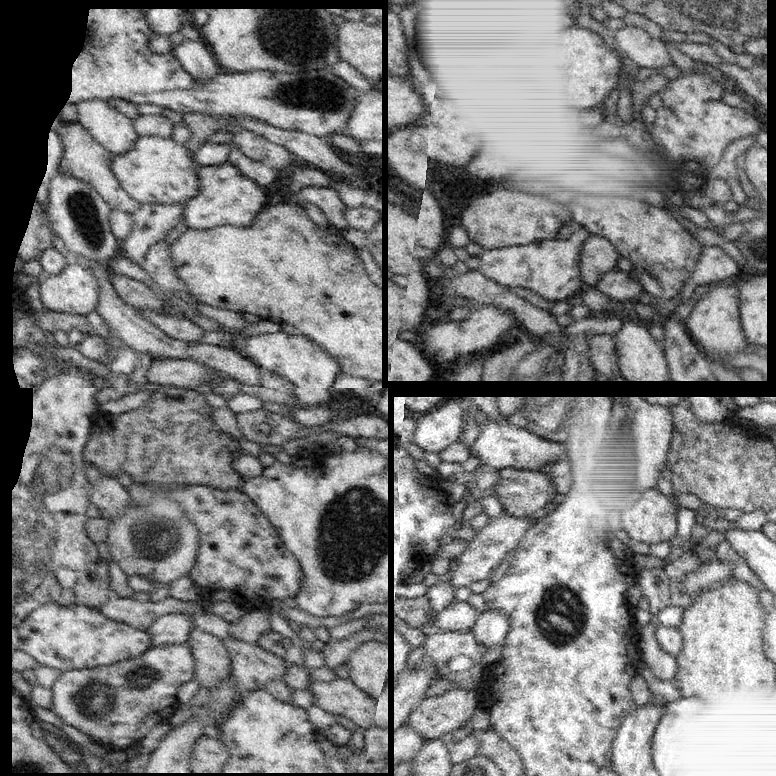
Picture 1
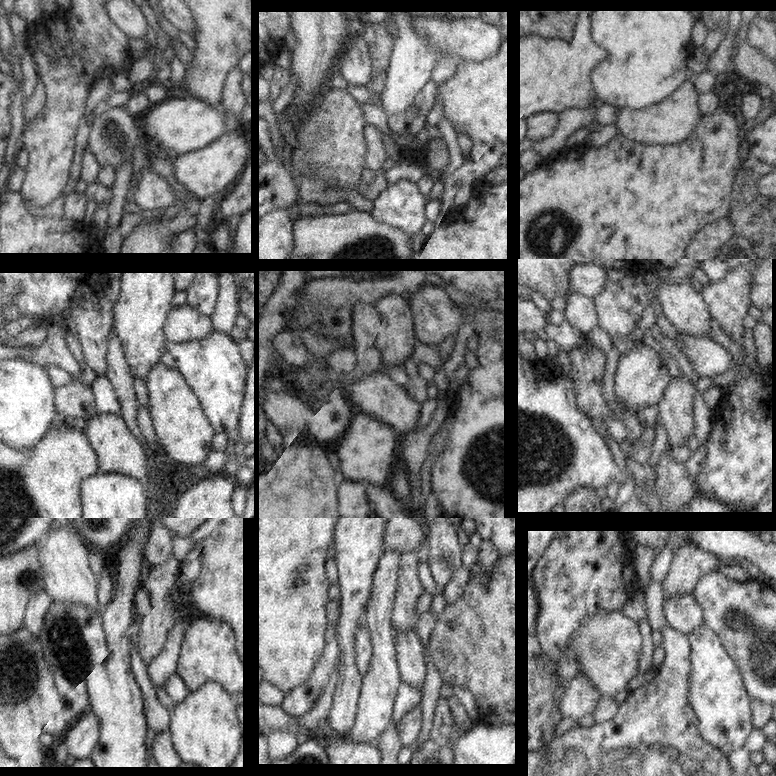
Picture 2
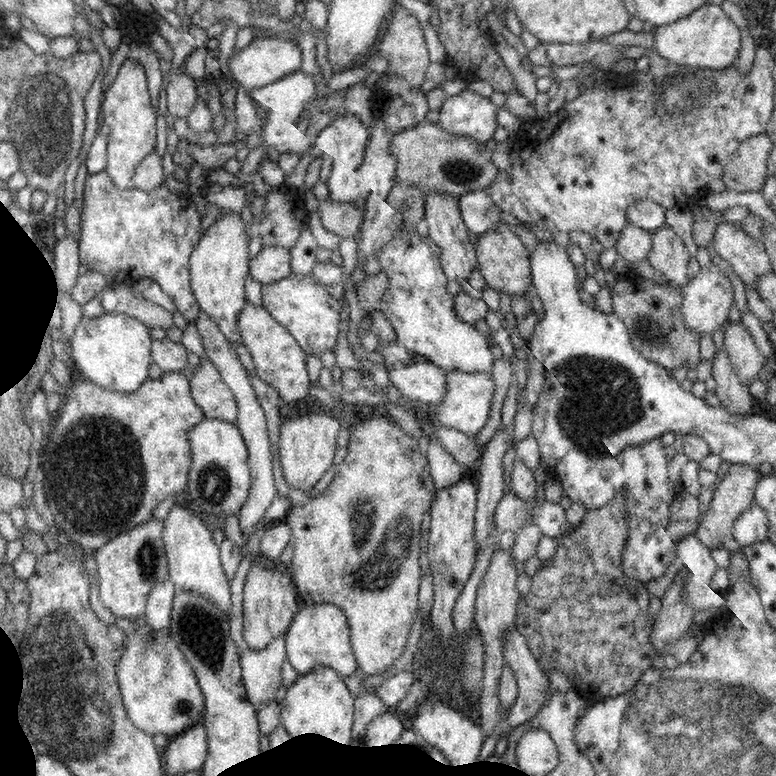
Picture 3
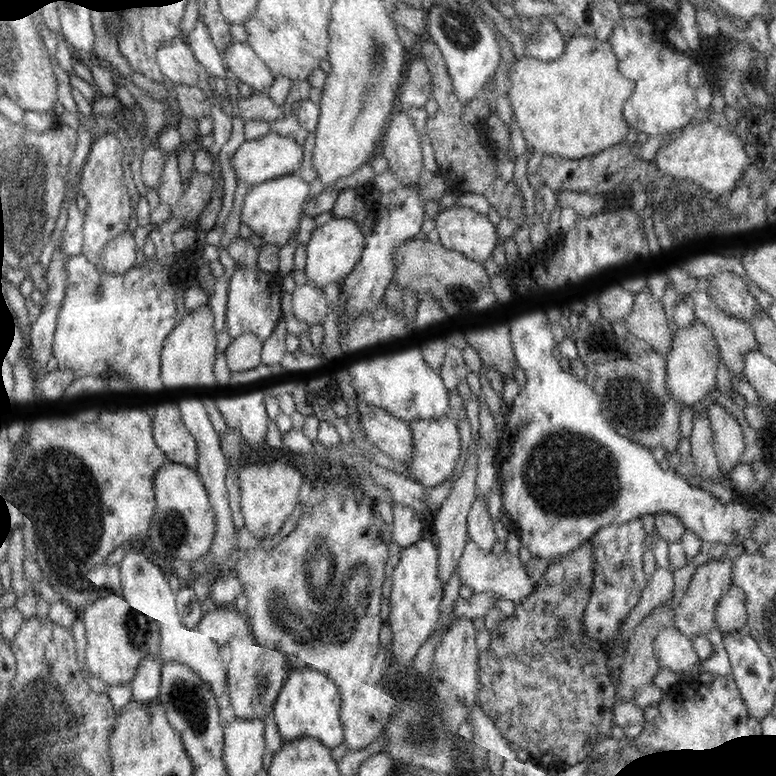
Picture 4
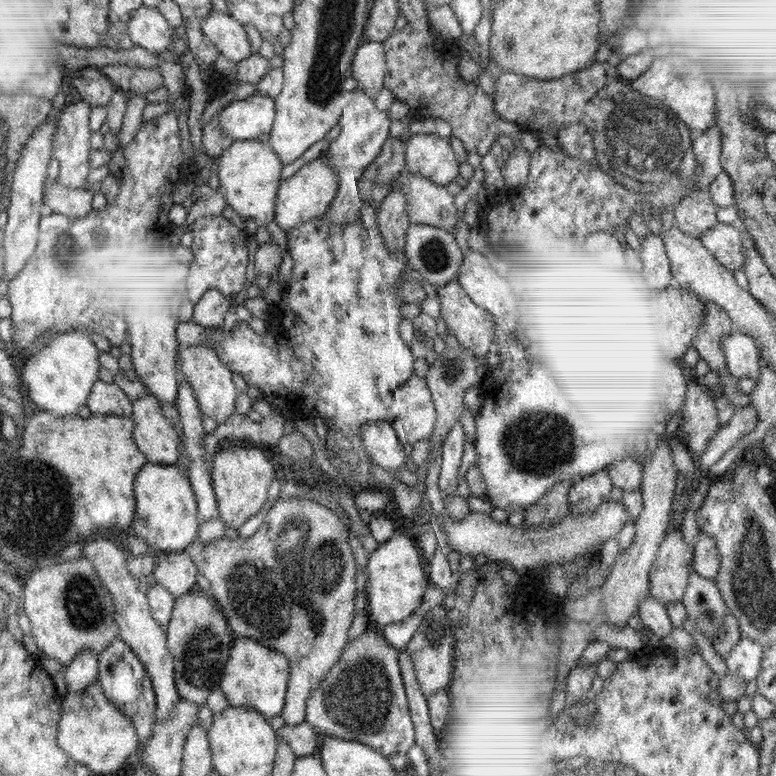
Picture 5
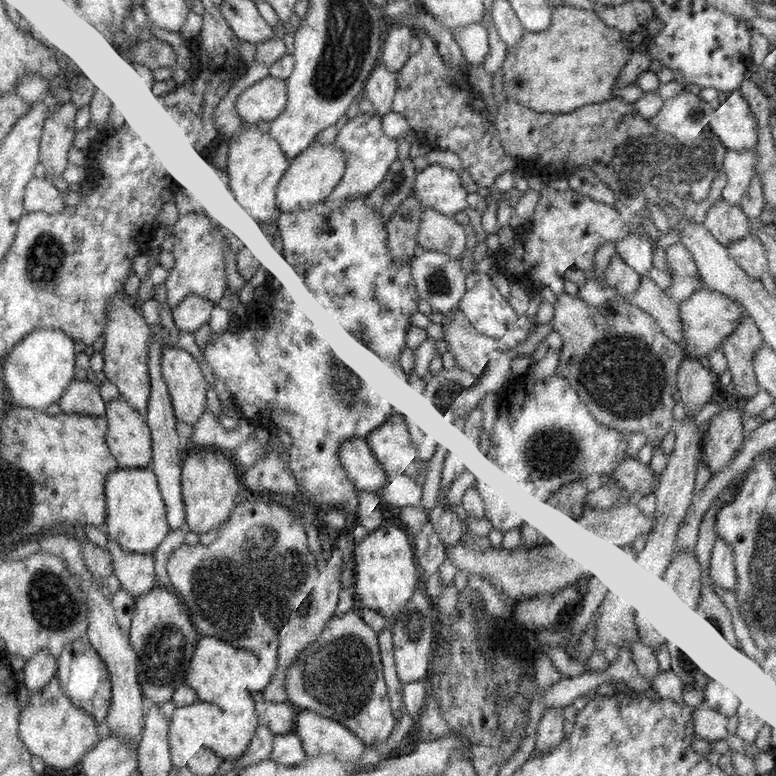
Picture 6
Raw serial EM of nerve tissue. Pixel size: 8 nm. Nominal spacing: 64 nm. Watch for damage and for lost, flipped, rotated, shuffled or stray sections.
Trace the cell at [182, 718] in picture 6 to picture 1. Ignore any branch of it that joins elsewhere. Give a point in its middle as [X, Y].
[157, 171]

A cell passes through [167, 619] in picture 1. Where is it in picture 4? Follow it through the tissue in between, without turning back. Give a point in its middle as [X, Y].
[732, 613]

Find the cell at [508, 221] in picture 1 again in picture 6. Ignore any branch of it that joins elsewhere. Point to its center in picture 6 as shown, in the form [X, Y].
[188, 390]

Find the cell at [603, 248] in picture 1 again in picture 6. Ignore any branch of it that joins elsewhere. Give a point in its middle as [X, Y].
[193, 314]

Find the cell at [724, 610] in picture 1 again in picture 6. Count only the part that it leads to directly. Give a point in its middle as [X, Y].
[574, 65]

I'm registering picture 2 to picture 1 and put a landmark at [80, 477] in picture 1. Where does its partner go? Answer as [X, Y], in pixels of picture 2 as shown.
[563, 745]

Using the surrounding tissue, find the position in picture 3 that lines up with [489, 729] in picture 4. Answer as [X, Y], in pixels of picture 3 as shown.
[534, 664]

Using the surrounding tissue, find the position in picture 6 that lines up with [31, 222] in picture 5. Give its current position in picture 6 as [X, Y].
[9, 221]

